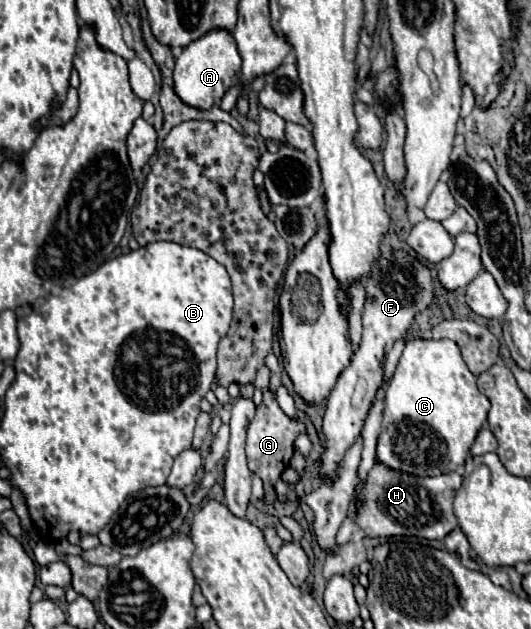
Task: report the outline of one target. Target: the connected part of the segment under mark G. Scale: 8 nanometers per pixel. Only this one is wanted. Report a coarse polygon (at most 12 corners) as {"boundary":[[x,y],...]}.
{"boundary":[[265,390],[247,432],[249,470],[265,502],[293,458],[305,422]]}

